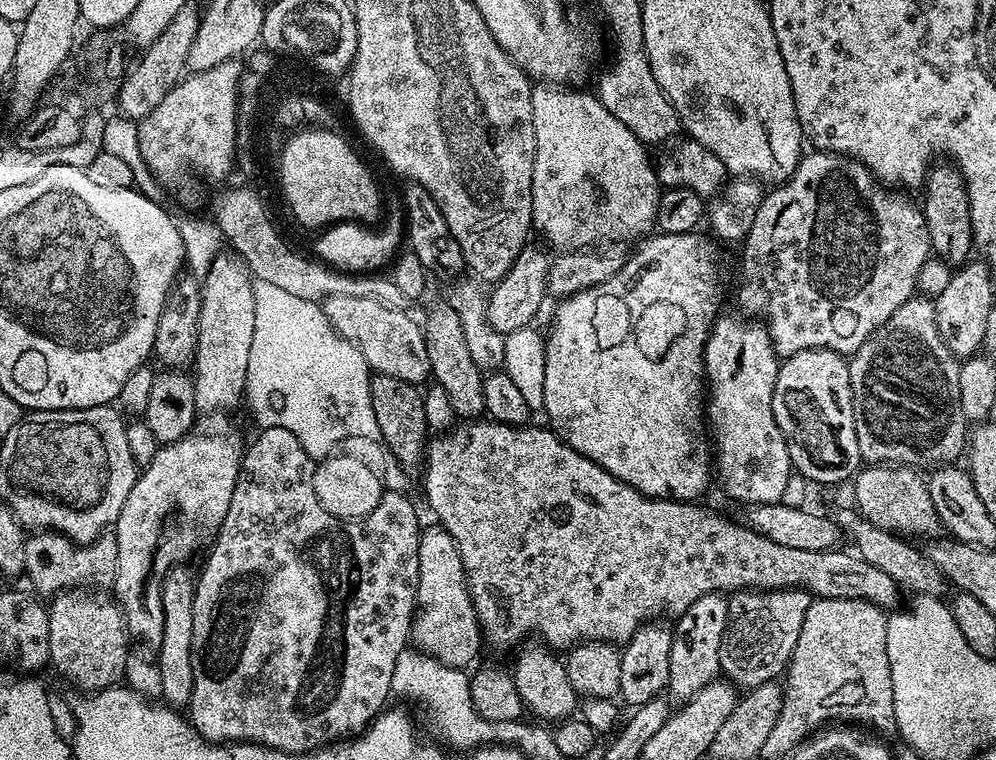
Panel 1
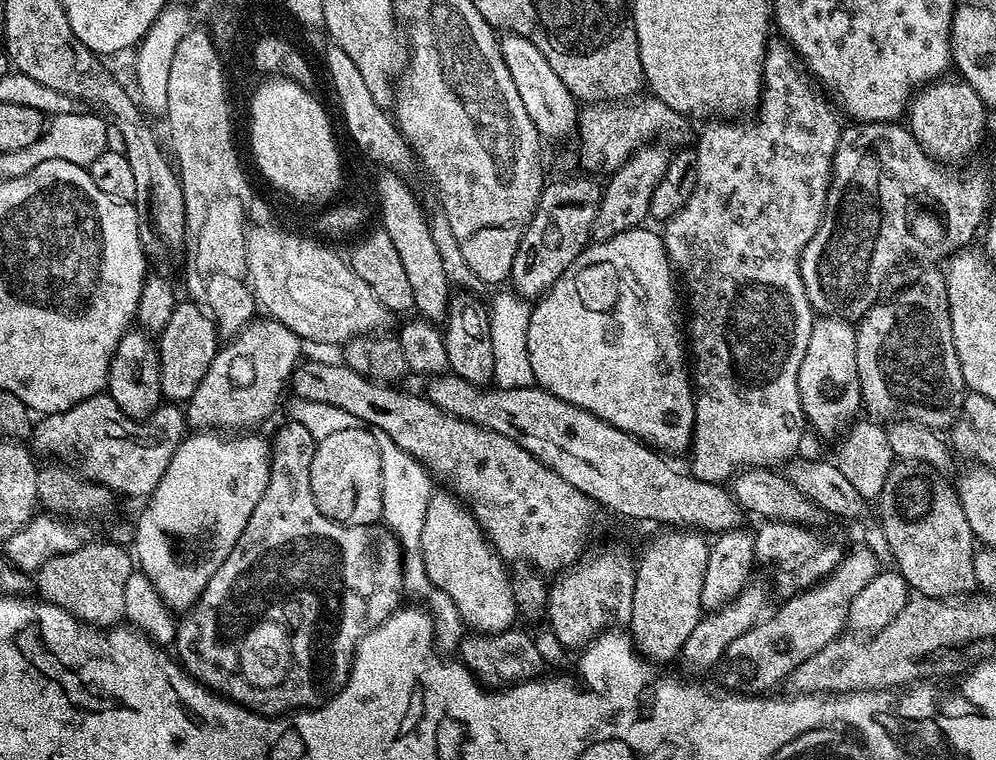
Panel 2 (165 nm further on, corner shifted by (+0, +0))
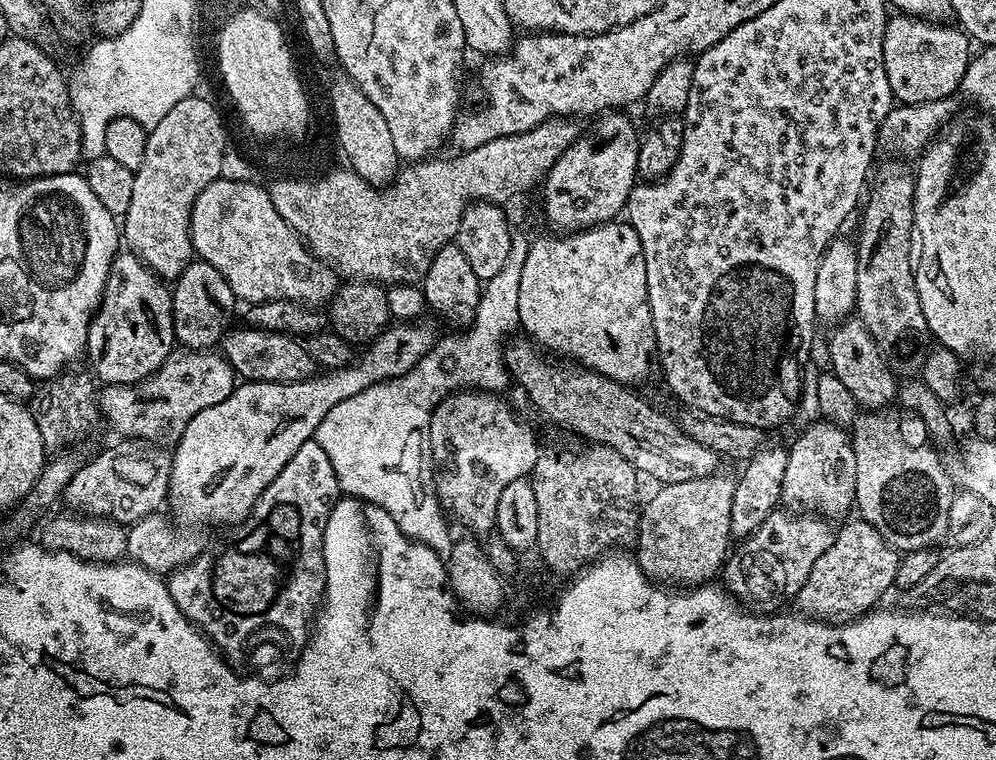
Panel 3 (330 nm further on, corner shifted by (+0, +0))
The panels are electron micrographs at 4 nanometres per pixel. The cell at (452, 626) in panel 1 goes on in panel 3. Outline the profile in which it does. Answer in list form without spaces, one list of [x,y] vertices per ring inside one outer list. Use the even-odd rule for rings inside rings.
[[[461,390],[448,395],[432,411],[430,450],[436,497],[449,517],[461,520],[469,533],[484,538],[495,529],[498,498],[510,482],[531,477],[542,447],[532,428],[516,417],[503,395]]]

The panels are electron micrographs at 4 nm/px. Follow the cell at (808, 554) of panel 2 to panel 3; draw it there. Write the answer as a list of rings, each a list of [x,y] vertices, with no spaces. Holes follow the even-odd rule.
[[[823,418],[807,425],[804,433],[788,448],[786,474],[782,478],[780,504],[788,510],[799,510],[804,514],[819,514],[824,518],[832,516],[847,517],[848,507],[855,505],[855,452],[852,449],[852,437],[841,425]]]

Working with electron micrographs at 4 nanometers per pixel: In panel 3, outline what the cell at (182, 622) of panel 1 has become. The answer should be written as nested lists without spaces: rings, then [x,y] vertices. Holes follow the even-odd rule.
[[[424,322],[393,323],[385,328],[382,335],[367,345],[365,352],[368,353],[365,356],[361,355],[347,368],[328,370],[309,380],[301,380],[298,384],[257,380],[240,382],[230,394],[230,398],[218,402],[218,406],[206,406],[206,410],[194,414],[194,418],[190,418],[179,433],[180,441],[172,452],[172,473],[166,501],[167,507],[169,509],[172,507],[171,515],[188,526],[204,526],[200,524],[239,526],[251,514],[252,507],[256,505],[266,486],[270,486],[270,482],[274,482],[274,478],[282,474],[286,462],[290,462],[290,458],[298,454],[298,446],[315,437],[322,418],[326,418],[326,414],[330,414],[330,410],[334,410],[338,402],[358,395],[371,384],[391,380],[393,376],[401,376],[414,368],[419,368],[422,358],[438,339],[438,332],[430,325],[420,323]]]

